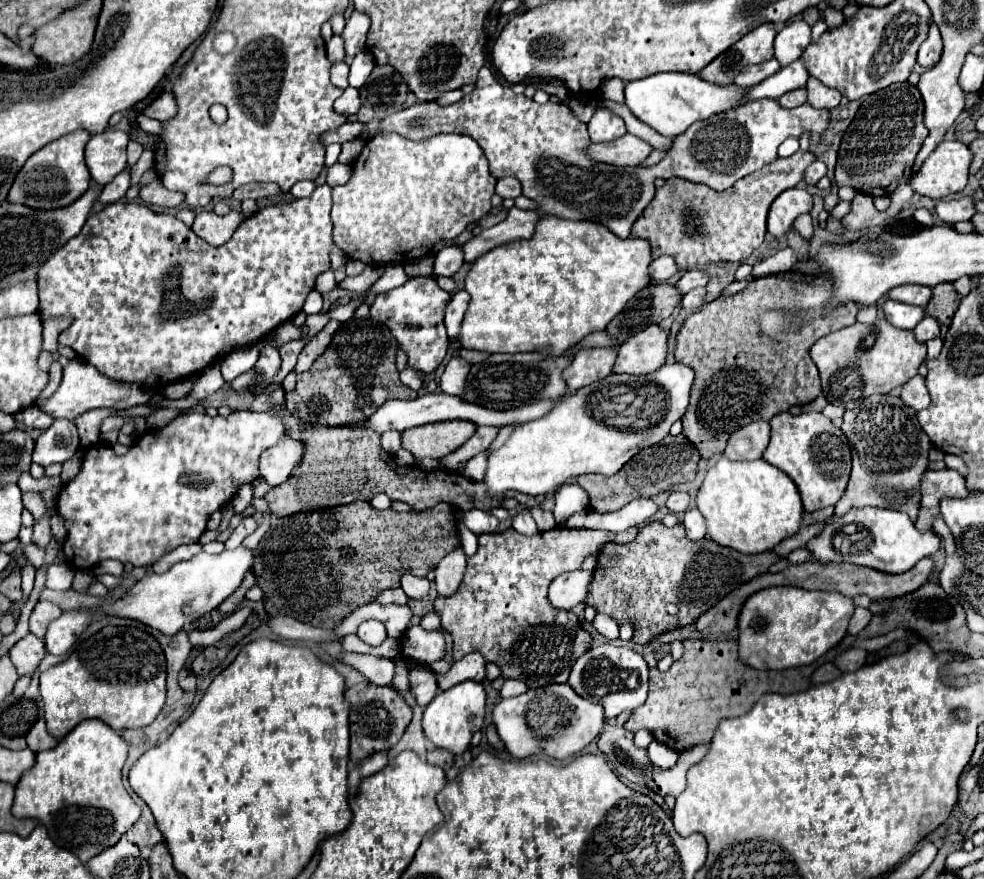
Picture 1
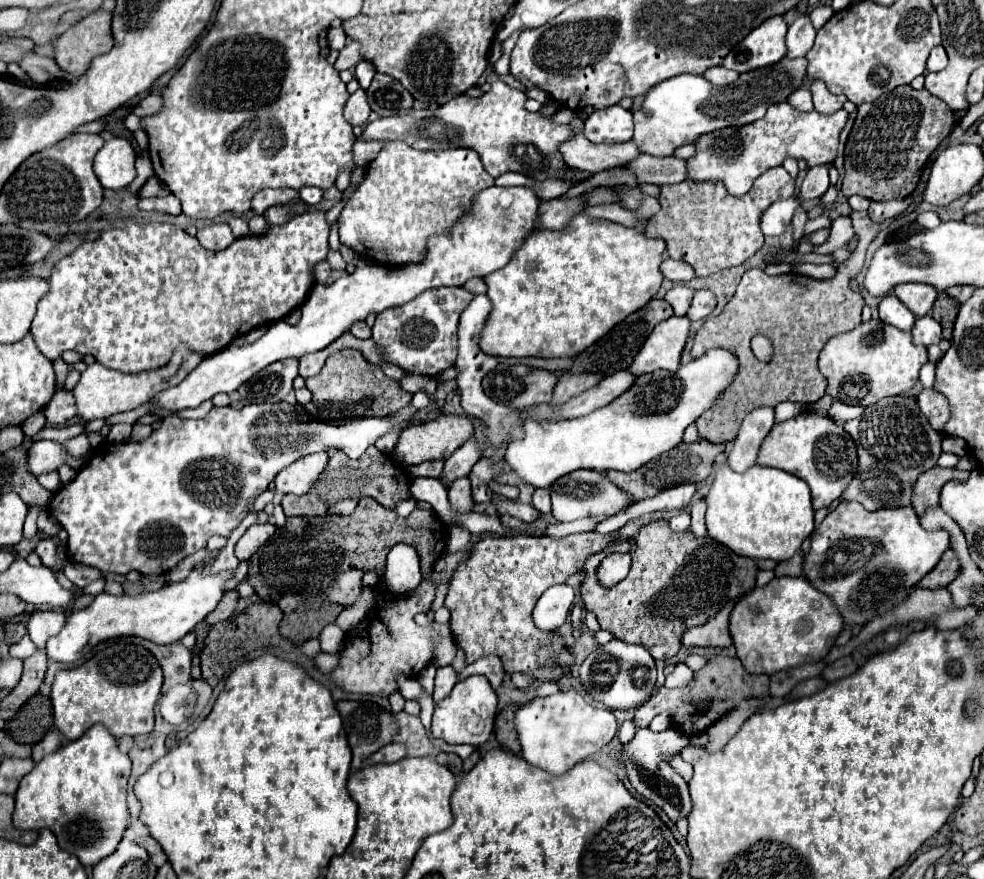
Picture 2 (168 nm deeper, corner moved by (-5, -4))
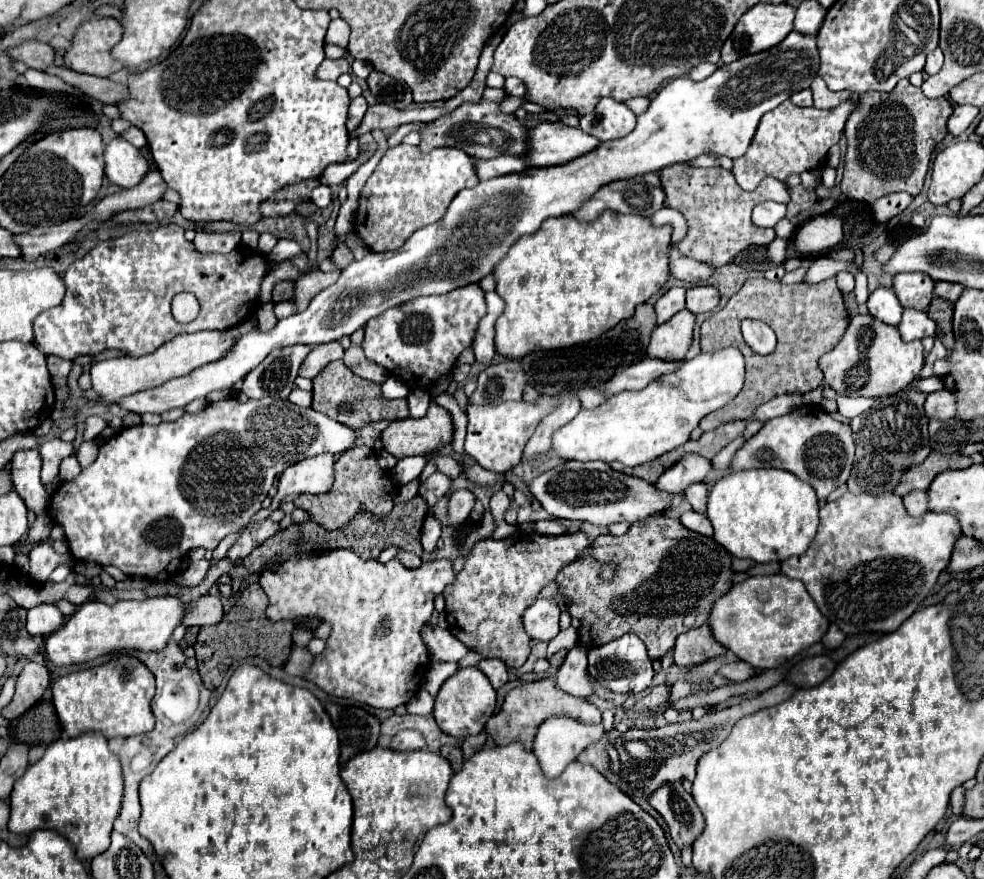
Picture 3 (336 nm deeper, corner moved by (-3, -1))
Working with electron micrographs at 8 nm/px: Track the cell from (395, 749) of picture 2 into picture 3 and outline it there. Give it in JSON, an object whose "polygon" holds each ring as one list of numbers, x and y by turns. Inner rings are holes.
{"polygon":[[403,730,403,732,397,732,391,742,389,742,389,748,395,750,395,752,405,752,405,750,417,750,417,748,425,748,425,740,419,732,415,730]]}

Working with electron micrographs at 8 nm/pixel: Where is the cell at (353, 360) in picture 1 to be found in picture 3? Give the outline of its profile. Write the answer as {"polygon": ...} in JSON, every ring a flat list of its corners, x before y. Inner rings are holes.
{"polygon":[[335,360,319,372,319,376,313,378,313,404,315,410,327,414,329,418,349,426,349,428,363,428,367,422,377,422,377,420,401,420,409,416,407,410,407,398,399,400,387,400,381,394,381,384,359,378,353,374,343,360]]}

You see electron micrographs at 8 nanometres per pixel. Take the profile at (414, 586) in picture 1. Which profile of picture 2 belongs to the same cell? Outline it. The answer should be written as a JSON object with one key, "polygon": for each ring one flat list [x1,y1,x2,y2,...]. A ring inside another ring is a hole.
{"polygon":[[397,543,387,555,387,567,383,581,391,593,413,591,421,583,423,575,419,569,419,555,413,547]]}

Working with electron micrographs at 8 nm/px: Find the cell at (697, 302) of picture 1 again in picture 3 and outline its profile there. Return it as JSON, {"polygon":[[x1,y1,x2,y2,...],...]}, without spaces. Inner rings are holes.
{"polygon":[[693,286,687,290,687,310,693,314,711,312,719,304,719,292,713,286]]}

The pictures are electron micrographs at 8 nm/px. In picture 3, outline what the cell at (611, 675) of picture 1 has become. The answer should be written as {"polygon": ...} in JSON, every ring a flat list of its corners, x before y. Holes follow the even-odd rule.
{"polygon":[[623,634,613,642,591,648,587,672,599,686,609,688,611,692,619,692,619,694,641,692,653,680,653,666,651,666,651,660,647,656,647,648,635,634]]}

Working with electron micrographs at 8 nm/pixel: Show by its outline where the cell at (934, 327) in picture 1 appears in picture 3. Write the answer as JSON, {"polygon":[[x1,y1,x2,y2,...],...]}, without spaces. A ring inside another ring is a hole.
{"polygon":[[905,310,903,320,897,328,901,332,901,338,905,342,911,342,911,340,921,340,921,338,927,338,927,336,935,336,937,324,927,316,927,312]]}

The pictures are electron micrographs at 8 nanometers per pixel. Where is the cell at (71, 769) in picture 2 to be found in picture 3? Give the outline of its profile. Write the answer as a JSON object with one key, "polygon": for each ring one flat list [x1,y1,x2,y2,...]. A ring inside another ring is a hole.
{"polygon":[[83,732,77,738,55,740,43,758,27,768,15,782,9,796,9,830,29,834,49,828,67,838,79,860,91,860,105,852,111,840,113,822,123,798,123,772,119,758,109,750,101,732]]}

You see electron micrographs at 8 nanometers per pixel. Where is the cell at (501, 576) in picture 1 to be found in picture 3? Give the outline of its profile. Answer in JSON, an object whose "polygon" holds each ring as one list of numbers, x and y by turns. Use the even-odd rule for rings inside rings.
{"polygon":[[519,530,517,534,503,538,503,540,493,540,493,538,481,538,473,544,469,554,465,556,463,570,457,574,455,582,449,584,443,592,447,606,447,624,449,632,457,636,463,644,467,644,473,652,481,654,483,658,499,658,503,660,509,668,521,668,525,660,531,654,531,638,527,636,523,628,523,612,537,600,539,592,543,586,547,586,555,576,571,562,575,562,579,556,583,556,589,550,591,542,585,532,577,534,561,534,561,536,543,536,537,532,523,532]]}

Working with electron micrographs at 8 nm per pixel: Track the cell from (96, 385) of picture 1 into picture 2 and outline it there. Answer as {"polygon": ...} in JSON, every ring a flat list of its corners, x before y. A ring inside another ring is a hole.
{"polygon":[[179,345,173,351,167,365,157,367,157,369,149,369,149,371,141,371,141,373,113,371,113,369,101,365,101,363,93,363,81,373,81,381,73,389,73,395,77,399,79,417,83,417,85,421,91,421,91,419,97,419,97,417,107,419,107,417,111,417,115,413,131,411,131,409,143,405,143,403,147,403,159,391,165,391,165,389,181,383,201,361,203,361,201,353,191,351,187,345]]}

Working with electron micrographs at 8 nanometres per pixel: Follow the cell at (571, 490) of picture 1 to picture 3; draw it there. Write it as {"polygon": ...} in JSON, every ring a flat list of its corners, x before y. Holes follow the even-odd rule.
{"polygon":[[565,462,527,484,531,494,553,518,611,526,615,522,639,522,653,514,663,514,671,494,659,492,653,484,615,472,605,462]]}

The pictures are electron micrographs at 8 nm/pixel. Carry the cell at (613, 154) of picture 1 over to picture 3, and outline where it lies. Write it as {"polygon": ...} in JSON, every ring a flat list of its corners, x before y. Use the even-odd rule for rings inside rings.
{"polygon":[[545,122,529,134,531,154,527,154,529,166,561,166,599,146,595,136,587,136,581,128,565,126,563,122]]}

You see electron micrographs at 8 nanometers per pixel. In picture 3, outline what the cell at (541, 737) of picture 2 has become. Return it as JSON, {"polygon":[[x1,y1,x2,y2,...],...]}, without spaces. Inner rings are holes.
{"polygon":[[553,716,543,720,543,724,539,724,535,740,533,740,533,754,537,756,541,770,547,778,557,778,567,764,571,764,573,760,577,760,577,756,593,742,599,742,605,736,605,728,603,724,583,724,581,720,575,720,571,716]]}

